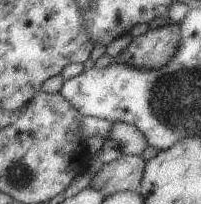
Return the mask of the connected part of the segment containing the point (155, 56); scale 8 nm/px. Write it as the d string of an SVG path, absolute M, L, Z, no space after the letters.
M167 23L162 27L148 29L147 33L133 37L123 49L119 58L121 63L137 69L161 69L177 53L181 41L180 23Z

